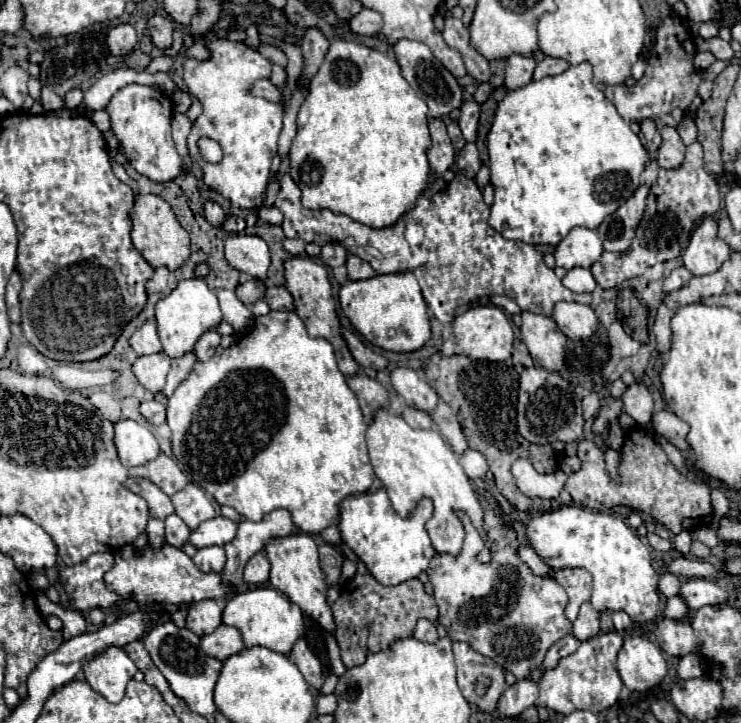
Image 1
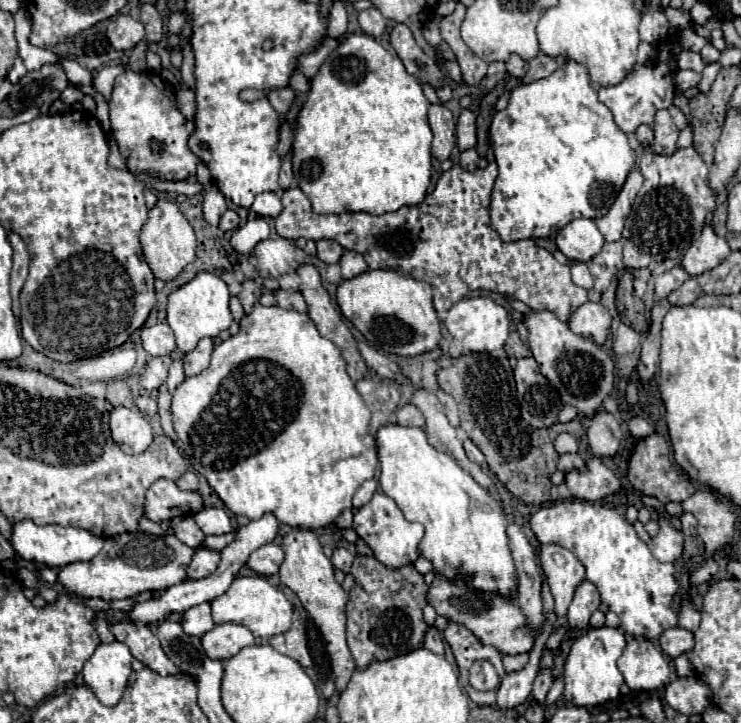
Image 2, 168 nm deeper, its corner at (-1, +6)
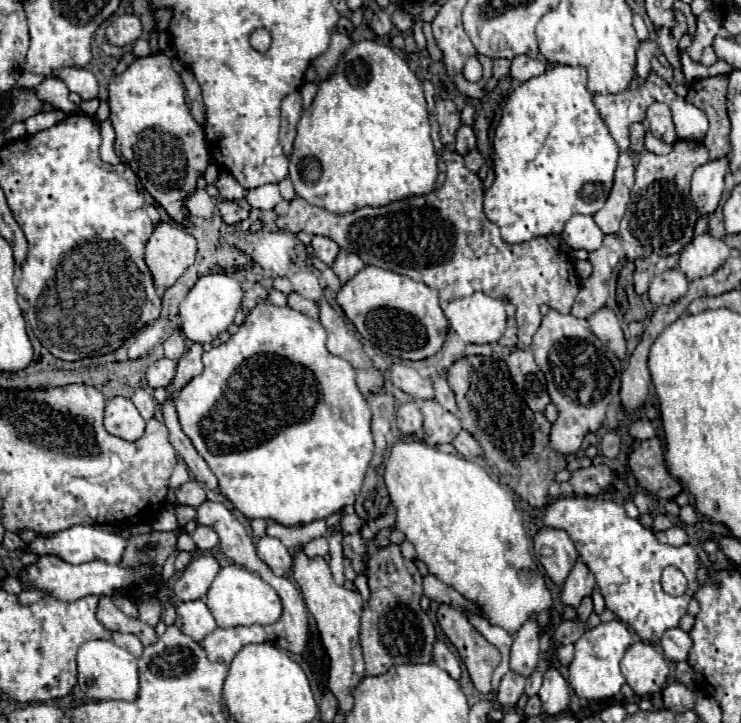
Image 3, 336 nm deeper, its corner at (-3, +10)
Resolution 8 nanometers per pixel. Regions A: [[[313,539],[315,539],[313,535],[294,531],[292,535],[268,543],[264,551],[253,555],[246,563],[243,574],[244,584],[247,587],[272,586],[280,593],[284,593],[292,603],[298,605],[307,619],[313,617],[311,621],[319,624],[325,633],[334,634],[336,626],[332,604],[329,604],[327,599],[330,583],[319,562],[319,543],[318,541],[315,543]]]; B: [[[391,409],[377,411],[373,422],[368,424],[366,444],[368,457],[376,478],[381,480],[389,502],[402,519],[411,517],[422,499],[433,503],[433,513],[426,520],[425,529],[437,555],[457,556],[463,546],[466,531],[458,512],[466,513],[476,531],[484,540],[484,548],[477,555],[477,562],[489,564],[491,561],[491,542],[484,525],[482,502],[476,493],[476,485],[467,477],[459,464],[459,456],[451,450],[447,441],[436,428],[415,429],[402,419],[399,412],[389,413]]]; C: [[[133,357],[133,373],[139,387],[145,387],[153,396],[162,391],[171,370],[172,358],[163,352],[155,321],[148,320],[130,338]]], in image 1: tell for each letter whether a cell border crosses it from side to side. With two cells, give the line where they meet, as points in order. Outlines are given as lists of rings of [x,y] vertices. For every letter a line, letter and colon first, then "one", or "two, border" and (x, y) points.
A: two, border (264, 549), (270, 565), (268, 584)
B: one
C: two, border (162, 352), (148, 354), (135, 355)

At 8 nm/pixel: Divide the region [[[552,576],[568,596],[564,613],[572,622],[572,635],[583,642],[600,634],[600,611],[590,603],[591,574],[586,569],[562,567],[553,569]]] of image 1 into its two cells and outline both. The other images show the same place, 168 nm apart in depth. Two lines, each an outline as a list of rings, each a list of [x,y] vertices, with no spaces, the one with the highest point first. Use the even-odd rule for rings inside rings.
[[[562,567],[552,570],[555,581],[565,589],[568,596],[564,613],[566,619],[574,621],[579,614],[582,603],[590,601],[592,594],[592,577],[586,569]]]
[[[590,601],[582,603],[577,619],[572,621],[572,635],[580,642],[600,634],[600,611],[594,609]]]

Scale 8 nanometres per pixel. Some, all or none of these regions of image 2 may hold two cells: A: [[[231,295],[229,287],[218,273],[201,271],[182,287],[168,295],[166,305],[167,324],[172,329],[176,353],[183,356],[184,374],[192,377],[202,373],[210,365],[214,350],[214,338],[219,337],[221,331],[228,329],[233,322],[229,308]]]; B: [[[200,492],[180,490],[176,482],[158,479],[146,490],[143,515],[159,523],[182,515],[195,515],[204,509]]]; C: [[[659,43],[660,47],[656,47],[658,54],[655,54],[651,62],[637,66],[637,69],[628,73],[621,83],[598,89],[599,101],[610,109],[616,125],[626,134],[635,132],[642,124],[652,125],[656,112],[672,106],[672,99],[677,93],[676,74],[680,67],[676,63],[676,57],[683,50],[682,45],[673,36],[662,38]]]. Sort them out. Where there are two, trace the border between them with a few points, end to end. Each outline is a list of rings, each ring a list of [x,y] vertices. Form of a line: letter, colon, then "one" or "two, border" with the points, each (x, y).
A: two, border (213, 338), (211, 336), (204, 336), (191, 351), (182, 355)
B: one
C: one

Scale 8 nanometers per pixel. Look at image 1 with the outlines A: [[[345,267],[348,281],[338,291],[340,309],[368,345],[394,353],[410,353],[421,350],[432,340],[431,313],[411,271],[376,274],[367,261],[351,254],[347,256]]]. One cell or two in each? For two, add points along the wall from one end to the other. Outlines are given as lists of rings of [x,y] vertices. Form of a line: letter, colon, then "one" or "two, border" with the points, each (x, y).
A: two, border (375, 273), (368, 278), (348, 280)

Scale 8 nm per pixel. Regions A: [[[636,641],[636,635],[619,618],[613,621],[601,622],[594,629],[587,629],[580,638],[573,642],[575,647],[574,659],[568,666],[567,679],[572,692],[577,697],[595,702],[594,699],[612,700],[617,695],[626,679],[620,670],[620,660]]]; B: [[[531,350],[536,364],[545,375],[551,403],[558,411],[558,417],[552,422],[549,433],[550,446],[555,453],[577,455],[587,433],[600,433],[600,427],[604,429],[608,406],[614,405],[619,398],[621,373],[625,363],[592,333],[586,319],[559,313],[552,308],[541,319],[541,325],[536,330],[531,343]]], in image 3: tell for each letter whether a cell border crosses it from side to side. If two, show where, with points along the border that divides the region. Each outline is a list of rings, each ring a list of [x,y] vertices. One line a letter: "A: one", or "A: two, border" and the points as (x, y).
A: one
B: one

